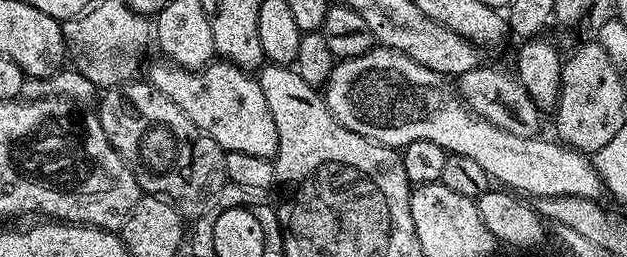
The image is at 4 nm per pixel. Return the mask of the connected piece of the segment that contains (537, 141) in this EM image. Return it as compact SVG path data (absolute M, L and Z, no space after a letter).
M376 45L361 56L336 61L325 87L325 101L328 112L342 126L349 128L349 132L357 132L369 140L392 148L408 146L413 144L413 140L433 140L433 144L441 144L441 148L445 148L448 154L469 156L469 160L474 160L481 164L481 168L485 168L488 178L512 192L520 192L525 196L535 194L536 199L577 196L595 200L600 197L599 174L588 155L580 154L578 150L573 150L558 140L546 142L543 136L513 136L513 132L505 132L489 124L485 119L478 118L459 97L459 91L448 75L433 72L433 68L425 68L425 64L417 64L417 60L387 46Z

